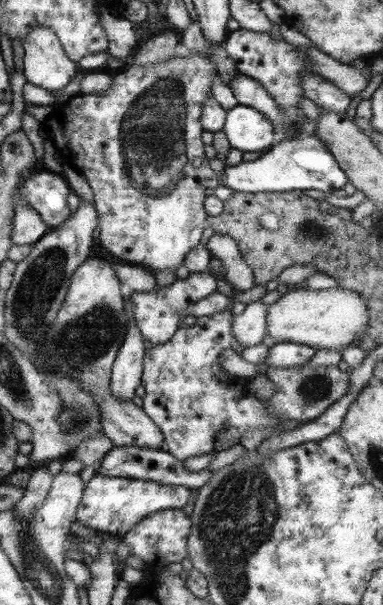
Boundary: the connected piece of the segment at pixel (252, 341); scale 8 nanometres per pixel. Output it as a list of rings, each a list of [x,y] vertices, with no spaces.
[[[257,301],[247,305],[243,314],[234,316],[234,337],[244,348],[263,342],[268,329],[267,308]]]

